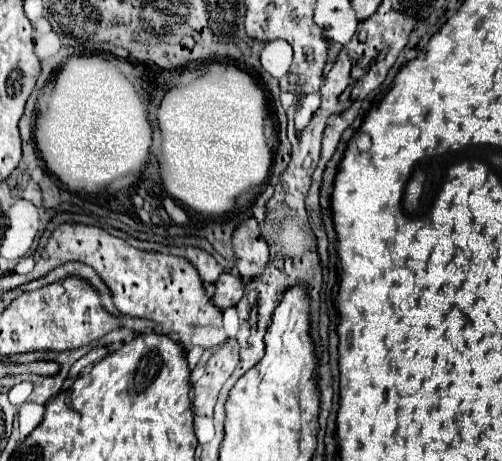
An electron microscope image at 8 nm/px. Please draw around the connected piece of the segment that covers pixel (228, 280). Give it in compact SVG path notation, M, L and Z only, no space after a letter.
M224 272L220 274L218 282L216 282L216 294L214 294L214 304L220 310L226 310L230 306L236 306L238 300L244 296L244 284L242 280L232 274L232 272Z

